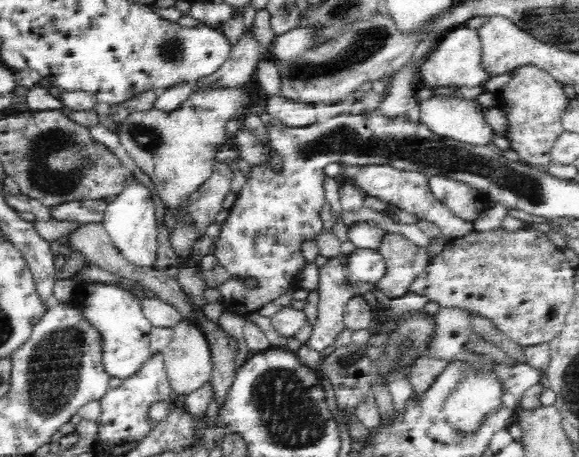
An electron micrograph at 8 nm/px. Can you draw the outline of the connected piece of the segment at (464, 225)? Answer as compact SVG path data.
M372 164L361 166L354 178L354 185L361 189L366 196L377 197L389 203L394 209L406 210L409 214L416 214L420 220L436 224L440 233L447 239L468 235L474 230L473 222L464 221L456 217L449 207L446 207L429 188L429 176L421 171L402 171L386 164Z

